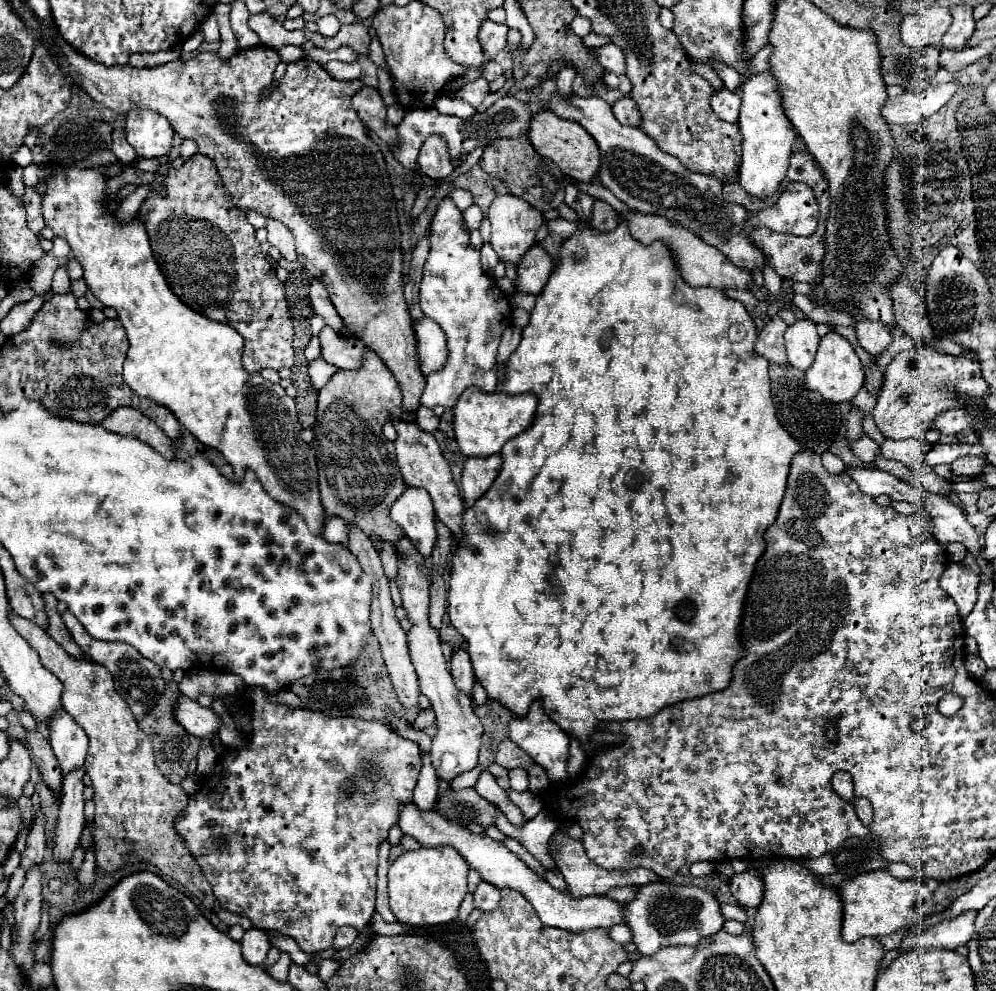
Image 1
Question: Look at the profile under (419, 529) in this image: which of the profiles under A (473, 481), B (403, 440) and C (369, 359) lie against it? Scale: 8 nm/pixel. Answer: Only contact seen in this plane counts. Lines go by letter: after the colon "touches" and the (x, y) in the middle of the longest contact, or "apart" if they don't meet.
A: apart
B: touches (429, 496)
C: touches (392, 518)

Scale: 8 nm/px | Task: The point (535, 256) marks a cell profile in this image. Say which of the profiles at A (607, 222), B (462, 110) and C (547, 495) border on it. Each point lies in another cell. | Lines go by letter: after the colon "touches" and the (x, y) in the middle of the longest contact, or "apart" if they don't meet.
A: apart
B: apart
C: touches (548, 277)

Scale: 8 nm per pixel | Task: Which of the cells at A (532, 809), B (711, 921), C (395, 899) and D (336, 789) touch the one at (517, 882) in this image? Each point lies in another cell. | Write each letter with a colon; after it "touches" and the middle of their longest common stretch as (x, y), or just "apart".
A: apart
B: touches (625, 913)
C: touches (452, 847)
D: touches (397, 809)

